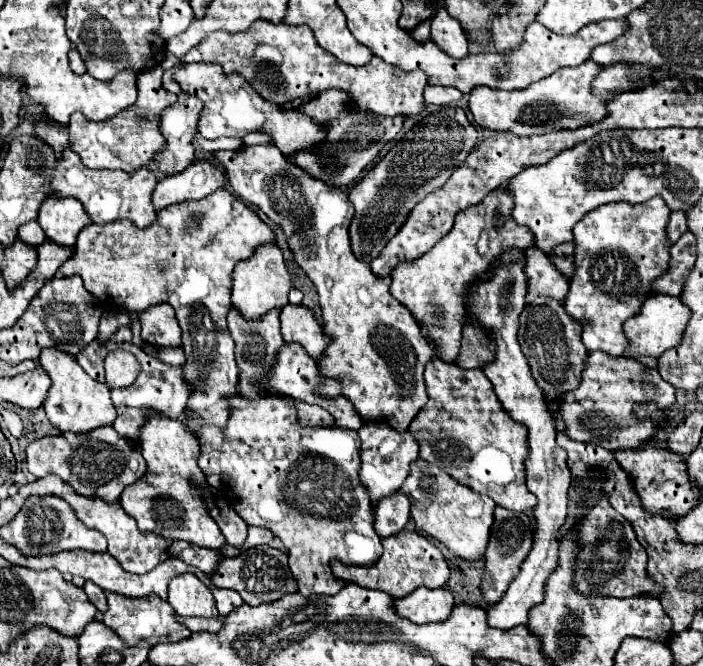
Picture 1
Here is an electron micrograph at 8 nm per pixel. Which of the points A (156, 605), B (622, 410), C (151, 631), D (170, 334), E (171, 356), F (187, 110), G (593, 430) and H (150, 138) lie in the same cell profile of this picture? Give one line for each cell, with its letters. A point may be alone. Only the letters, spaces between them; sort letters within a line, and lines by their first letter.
A C
B G
D
E
F
H

